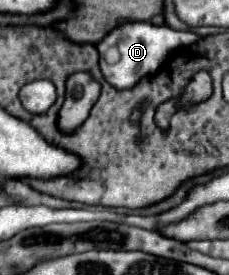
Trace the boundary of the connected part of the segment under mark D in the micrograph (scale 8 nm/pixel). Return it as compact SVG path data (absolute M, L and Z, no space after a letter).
M127 22L125 26L111 30L111 34L107 34L97 44L97 50L101 54L101 72L111 86L117 86L119 90L123 90L123 88L137 84L145 74L155 72L171 50L175 50L179 46L195 44L199 40L203 40L203 36L199 36L195 32L173 30L169 26L155 26L155 24L147 24L147 22Z

